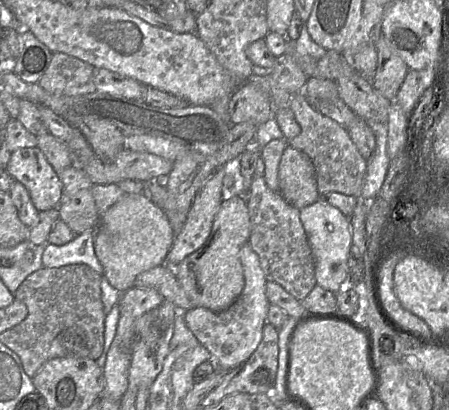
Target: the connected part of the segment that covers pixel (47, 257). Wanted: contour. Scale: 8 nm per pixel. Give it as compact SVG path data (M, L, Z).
M95 230L84 231L65 245L47 243L42 254L42 264L46 268L56 268L69 264L85 264L98 274L103 267L94 250Z

